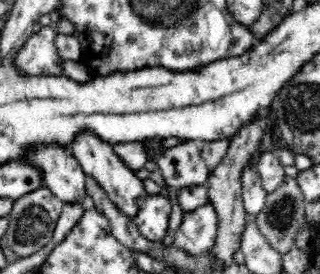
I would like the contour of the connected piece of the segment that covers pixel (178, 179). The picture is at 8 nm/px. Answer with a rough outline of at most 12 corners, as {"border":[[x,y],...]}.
{"border":[[183,141],[155,162],[170,188],[202,186],[211,175],[200,144]]}

